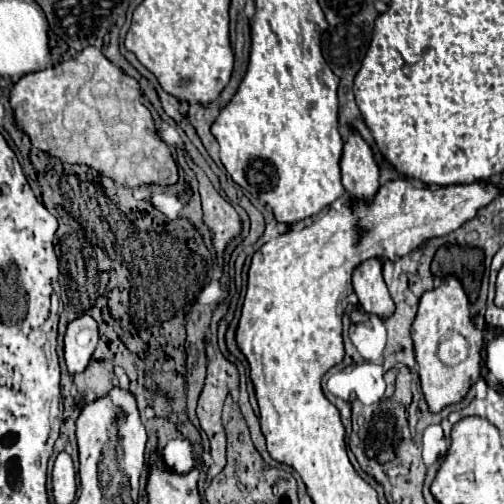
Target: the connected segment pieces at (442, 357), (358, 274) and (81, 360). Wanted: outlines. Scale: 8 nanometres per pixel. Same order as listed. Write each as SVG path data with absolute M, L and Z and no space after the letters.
M445 277L437 289L427 291L421 297L419 311L411 327L411 337L415 359L419 365L421 389L429 411L439 413L443 407L459 403L467 395L471 385L481 377L481 349L484 339L483 332L469 317L467 295L455 277Z
M373 257L363 261L353 269L353 289L359 297L359 305L367 313L375 313L379 317L389 317L393 313L393 299L387 291L381 273L381 259Z
M81 315L67 325L65 331L65 363L69 373L85 371L95 347L97 347L97 323L91 315Z

